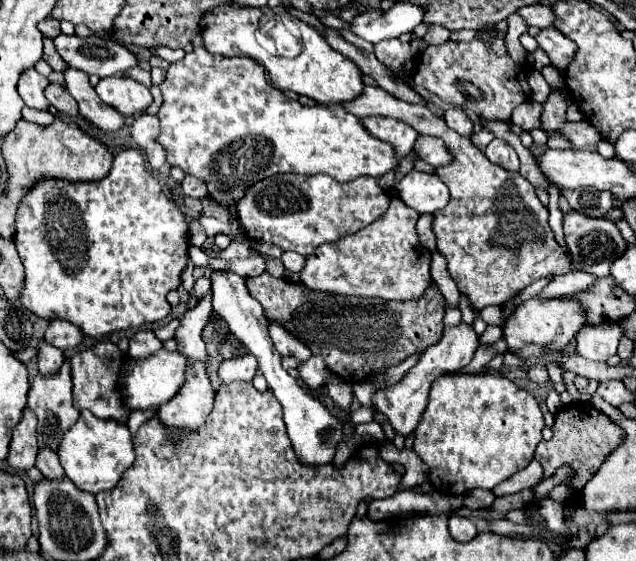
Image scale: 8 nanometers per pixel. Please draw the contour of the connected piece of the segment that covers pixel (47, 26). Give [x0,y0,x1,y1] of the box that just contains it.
[39,17,61,39]

